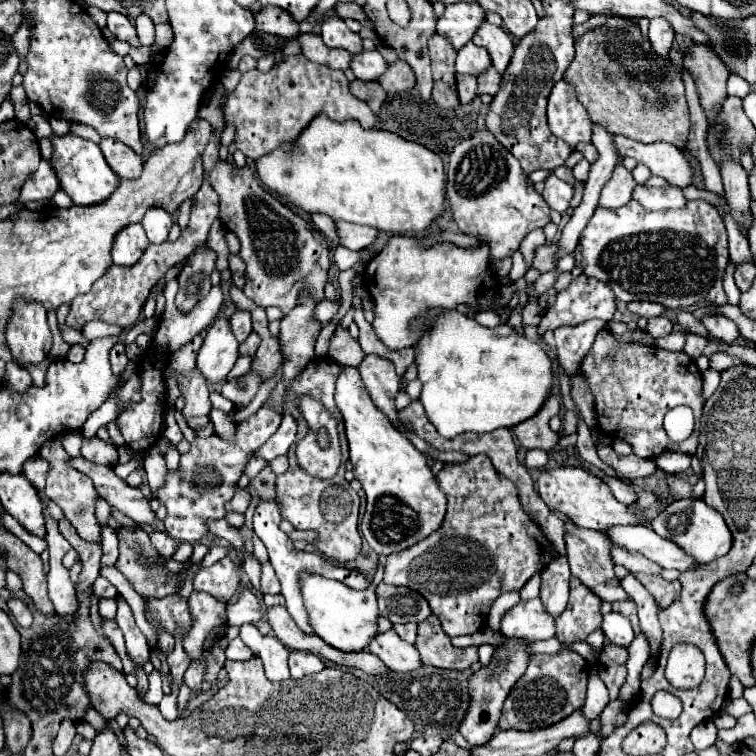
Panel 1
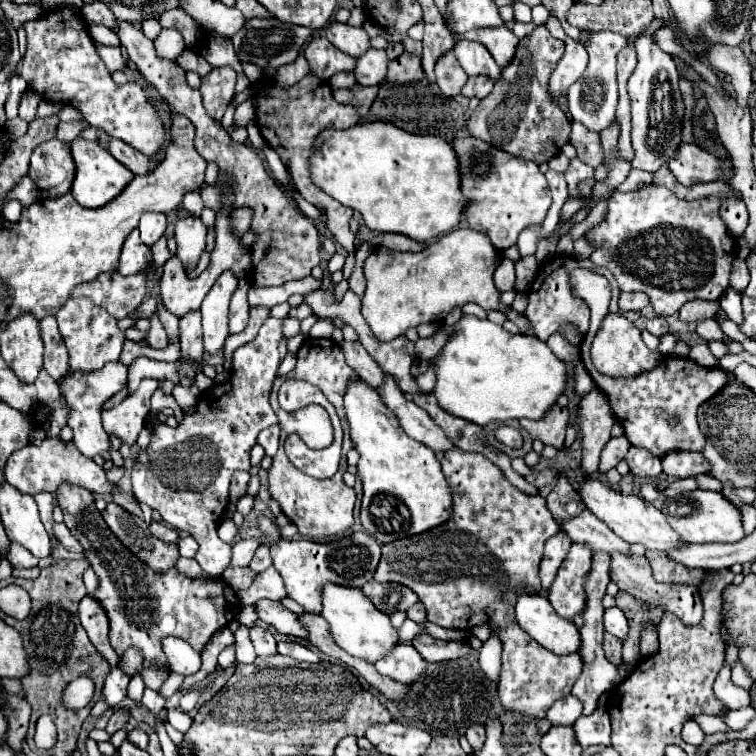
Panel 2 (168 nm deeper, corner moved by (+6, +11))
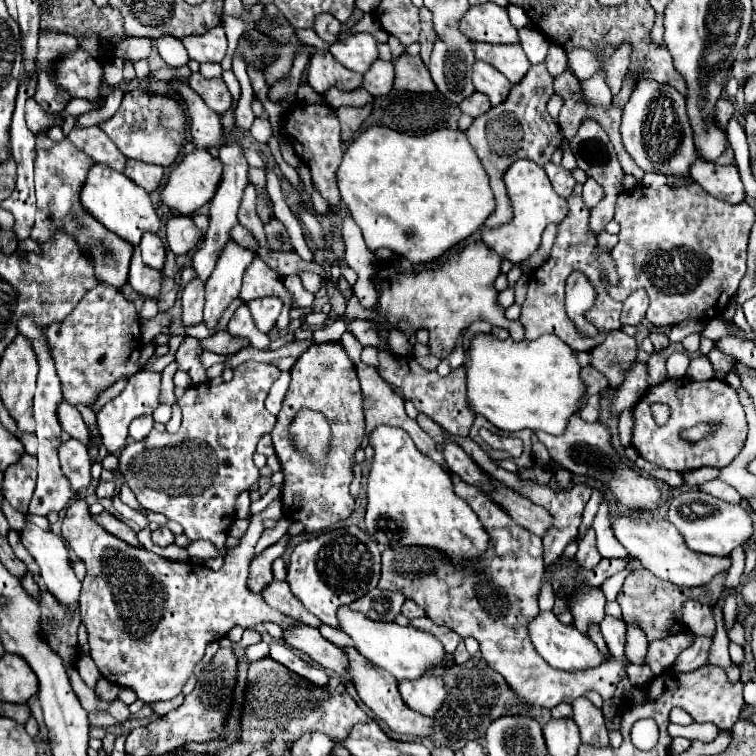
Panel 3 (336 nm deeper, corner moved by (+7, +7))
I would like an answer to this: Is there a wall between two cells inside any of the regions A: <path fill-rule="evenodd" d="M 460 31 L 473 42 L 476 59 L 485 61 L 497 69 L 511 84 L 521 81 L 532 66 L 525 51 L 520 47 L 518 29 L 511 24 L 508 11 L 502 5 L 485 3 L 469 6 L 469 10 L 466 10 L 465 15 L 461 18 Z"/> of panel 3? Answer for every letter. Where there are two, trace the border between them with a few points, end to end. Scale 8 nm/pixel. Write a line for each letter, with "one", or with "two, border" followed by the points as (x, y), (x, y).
A: two, border (473, 42), (496, 44), (519, 44)

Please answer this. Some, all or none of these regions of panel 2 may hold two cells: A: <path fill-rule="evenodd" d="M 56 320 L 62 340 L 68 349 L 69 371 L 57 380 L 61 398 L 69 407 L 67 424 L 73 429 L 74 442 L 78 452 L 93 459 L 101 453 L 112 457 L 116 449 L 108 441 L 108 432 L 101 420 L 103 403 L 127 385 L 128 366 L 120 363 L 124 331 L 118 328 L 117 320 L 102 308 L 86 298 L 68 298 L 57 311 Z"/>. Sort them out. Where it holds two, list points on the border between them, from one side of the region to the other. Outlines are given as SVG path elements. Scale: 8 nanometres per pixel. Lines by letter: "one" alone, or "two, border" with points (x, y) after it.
A: two, border (117, 361), (106, 361), (99, 368), (95, 368), (92, 371), (69, 370)

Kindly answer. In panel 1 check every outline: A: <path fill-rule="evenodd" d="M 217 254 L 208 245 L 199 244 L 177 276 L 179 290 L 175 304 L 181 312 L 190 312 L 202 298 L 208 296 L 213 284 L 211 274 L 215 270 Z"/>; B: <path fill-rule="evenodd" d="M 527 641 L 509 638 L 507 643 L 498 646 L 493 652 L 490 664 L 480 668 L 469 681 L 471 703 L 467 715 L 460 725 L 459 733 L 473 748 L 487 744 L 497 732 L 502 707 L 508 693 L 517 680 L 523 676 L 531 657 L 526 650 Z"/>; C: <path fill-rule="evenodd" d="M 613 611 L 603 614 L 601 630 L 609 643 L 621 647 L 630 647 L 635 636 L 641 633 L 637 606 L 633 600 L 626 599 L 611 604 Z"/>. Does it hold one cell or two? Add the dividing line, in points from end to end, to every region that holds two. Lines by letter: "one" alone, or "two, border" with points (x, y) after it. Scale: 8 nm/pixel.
A: one
B: one
C: two, border (613, 611), (618, 611), (629, 621), (635, 635)

